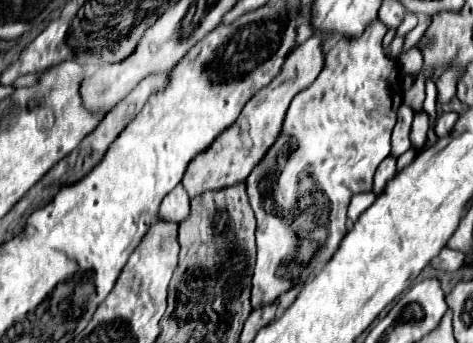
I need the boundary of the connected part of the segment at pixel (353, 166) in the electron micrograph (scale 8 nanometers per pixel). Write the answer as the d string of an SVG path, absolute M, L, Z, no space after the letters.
M377 19L363 31L363 37L355 39L355 43L347 41L347 37L337 39L327 53L325 67L319 77L311 87L301 91L291 101L281 137L245 181L249 203L257 217L257 263L251 279L253 309L275 303L281 293L293 289L299 283L307 283L317 271L319 263L329 261L345 235L347 207L351 197L355 193L371 191L375 169L391 153L391 131L397 122L403 91L397 81L397 61L387 59L383 53L385 33L387 27Z

